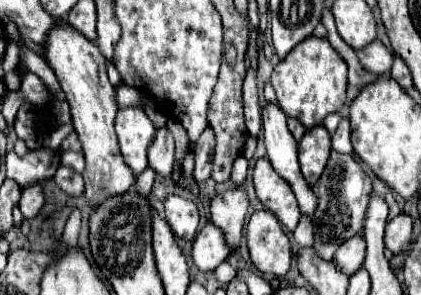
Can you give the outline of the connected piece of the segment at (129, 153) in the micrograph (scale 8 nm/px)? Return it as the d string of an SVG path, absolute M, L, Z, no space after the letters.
M129 107L117 111L115 131L127 165L135 175L141 175L149 165L147 153L155 139L155 125L149 121L143 109Z

